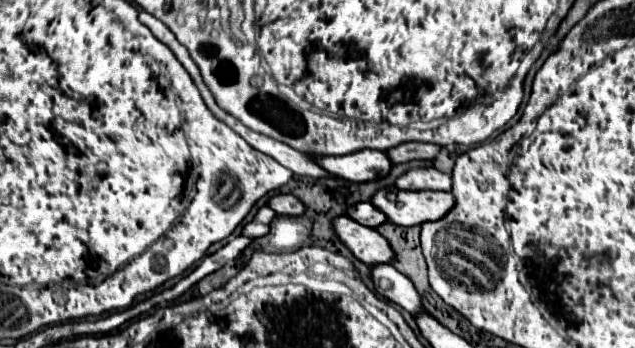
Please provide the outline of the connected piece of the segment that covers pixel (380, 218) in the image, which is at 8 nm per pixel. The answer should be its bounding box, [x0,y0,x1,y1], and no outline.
[349,203,387,229]

